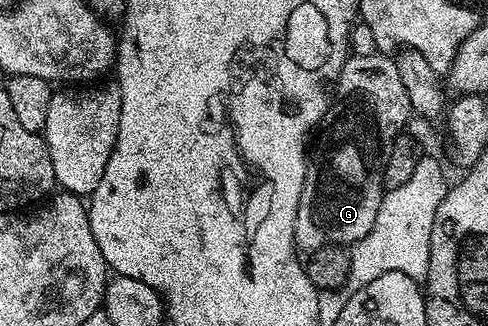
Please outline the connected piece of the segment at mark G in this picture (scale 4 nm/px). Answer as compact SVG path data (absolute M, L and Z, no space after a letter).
M379 51L363 56L347 55L332 92L330 109L326 111L308 152L304 190L300 194L294 227L294 243L303 253L310 254L327 246L353 246L372 230L384 195L382 176L389 162L389 152L399 133L407 127L406 119L411 116L408 90L404 90L398 65L389 55Z

